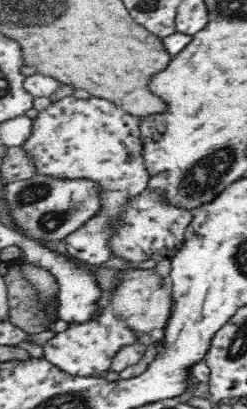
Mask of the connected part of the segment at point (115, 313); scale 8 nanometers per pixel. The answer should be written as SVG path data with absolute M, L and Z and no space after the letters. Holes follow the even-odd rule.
M120 270L120 277L122 280L115 290L104 292L103 299L101 299L100 311L104 314L97 315L91 323L87 325L78 325L77 323L71 324L69 329L65 332L59 332L49 339L43 345L43 356L47 362L55 365L60 371L69 375L94 375L106 373L112 368L112 361L115 358L117 349L125 343L136 341L135 331L151 334L154 330L160 334L161 330L168 319L168 309L171 308L171 285L169 287L161 286L161 281L165 280L160 278L151 270ZM107 293L112 293L114 302L109 301Z

